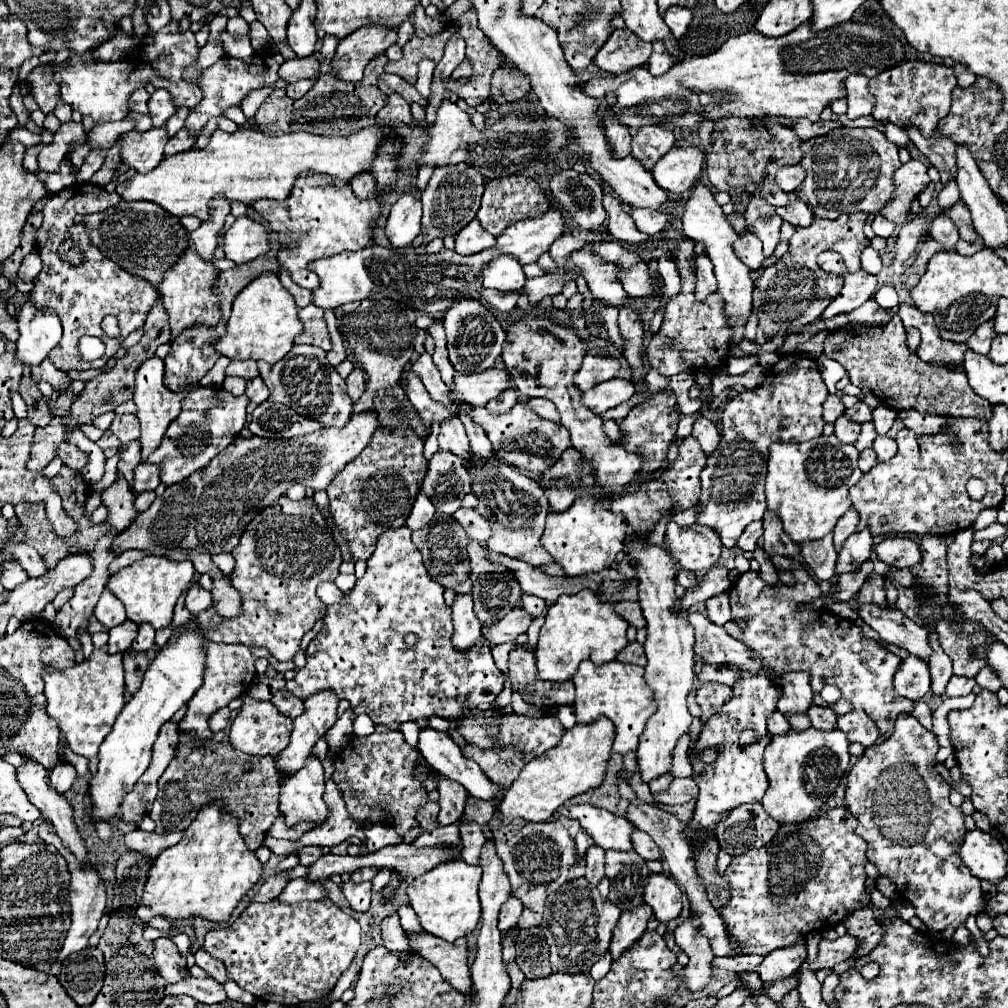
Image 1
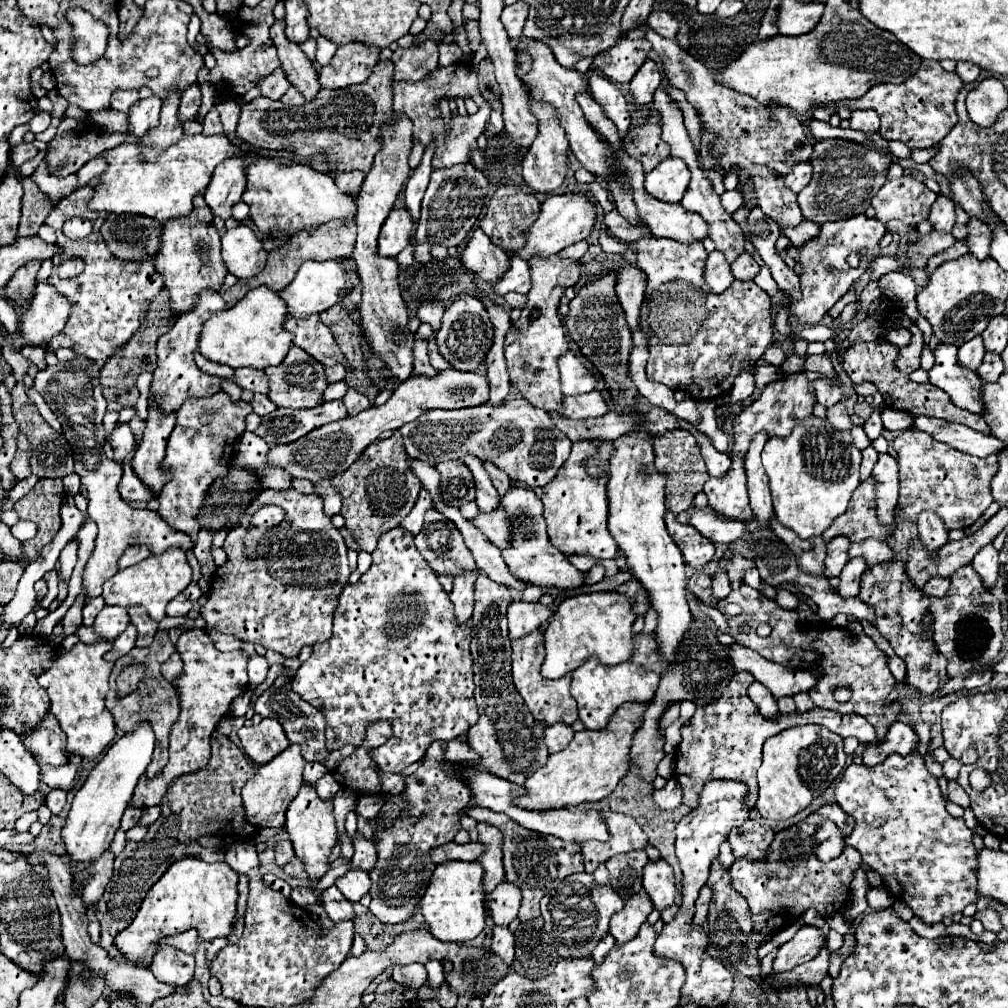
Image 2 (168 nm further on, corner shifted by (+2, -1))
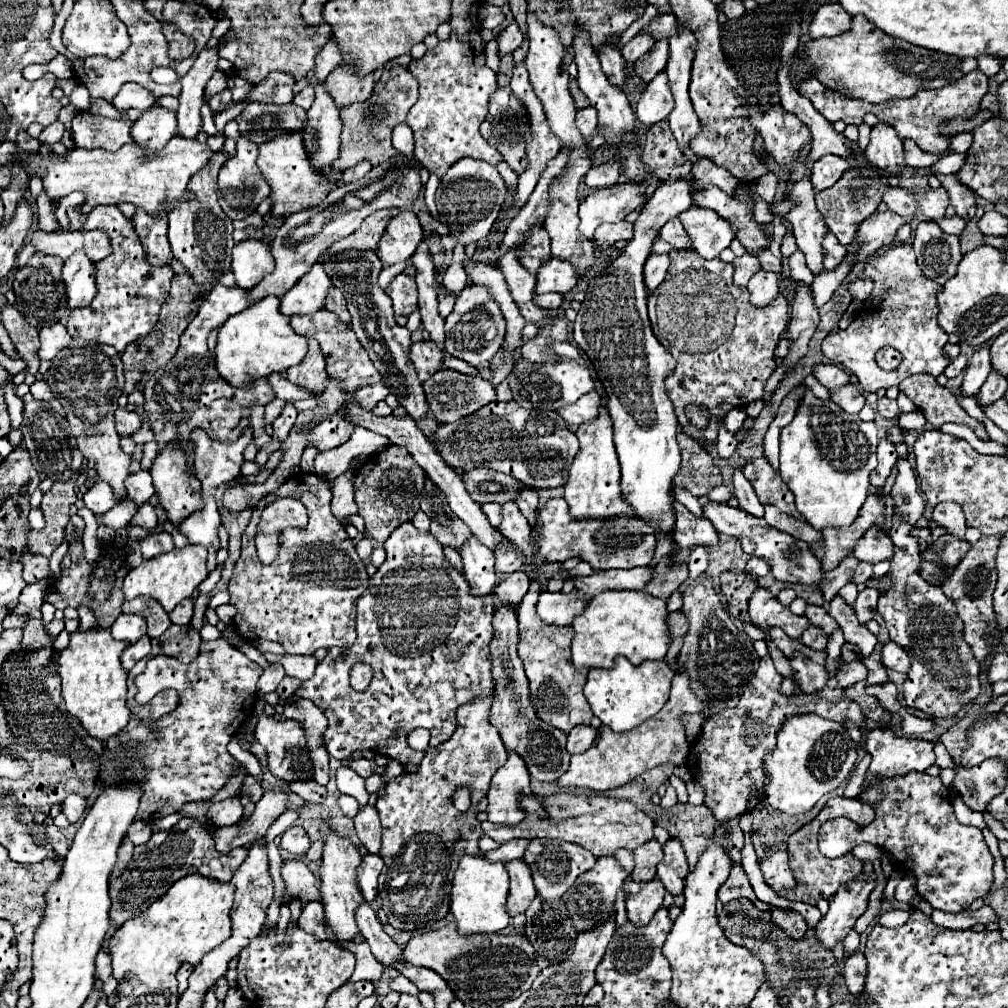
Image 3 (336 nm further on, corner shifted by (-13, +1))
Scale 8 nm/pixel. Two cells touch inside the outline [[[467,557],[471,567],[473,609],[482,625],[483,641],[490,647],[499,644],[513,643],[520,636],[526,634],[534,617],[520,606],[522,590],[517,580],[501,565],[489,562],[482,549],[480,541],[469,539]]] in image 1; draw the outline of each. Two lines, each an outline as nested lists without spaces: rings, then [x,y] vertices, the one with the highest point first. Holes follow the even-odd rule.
[[[469,539],[467,546],[467,557],[471,567],[473,609],[482,627],[484,625],[494,625],[506,616],[514,607],[520,606],[522,590],[519,588],[517,580],[509,571],[501,565],[489,562],[482,549],[480,541]]]
[[[521,606],[514,607],[497,624],[482,627],[483,641],[490,647],[505,642],[515,644],[515,640],[520,634],[526,634],[532,621],[534,621],[534,617],[524,608]]]

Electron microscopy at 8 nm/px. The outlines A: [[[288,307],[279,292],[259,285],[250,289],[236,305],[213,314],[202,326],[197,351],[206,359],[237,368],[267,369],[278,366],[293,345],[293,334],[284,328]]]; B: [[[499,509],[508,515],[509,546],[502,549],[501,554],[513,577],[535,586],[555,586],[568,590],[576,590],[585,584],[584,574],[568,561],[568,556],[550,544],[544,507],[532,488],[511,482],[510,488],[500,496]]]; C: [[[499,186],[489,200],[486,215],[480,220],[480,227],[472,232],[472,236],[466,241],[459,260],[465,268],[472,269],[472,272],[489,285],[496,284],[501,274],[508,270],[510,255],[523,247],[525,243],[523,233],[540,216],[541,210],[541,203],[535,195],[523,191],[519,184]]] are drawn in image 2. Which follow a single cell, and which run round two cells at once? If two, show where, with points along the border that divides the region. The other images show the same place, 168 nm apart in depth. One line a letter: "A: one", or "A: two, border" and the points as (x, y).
A: one
B: one
C: two, border (479, 227), (494, 242), (509, 255)

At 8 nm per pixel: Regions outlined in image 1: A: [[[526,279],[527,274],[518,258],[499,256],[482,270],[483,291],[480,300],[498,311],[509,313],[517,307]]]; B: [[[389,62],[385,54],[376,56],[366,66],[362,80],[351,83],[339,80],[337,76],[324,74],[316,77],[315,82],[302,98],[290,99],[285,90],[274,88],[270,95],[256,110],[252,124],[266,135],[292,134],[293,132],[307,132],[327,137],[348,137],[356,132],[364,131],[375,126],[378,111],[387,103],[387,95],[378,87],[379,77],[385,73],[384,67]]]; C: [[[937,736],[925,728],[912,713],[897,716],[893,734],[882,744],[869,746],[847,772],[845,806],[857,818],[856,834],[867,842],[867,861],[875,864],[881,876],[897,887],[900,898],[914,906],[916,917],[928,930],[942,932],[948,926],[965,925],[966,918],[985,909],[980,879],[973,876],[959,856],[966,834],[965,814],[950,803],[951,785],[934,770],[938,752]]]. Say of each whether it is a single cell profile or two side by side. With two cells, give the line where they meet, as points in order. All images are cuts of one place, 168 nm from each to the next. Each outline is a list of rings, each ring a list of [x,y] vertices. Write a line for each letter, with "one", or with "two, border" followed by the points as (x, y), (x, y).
A: two, border (483, 289), (493, 288), (502, 291), (517, 290), (519, 292)
B: one
C: one

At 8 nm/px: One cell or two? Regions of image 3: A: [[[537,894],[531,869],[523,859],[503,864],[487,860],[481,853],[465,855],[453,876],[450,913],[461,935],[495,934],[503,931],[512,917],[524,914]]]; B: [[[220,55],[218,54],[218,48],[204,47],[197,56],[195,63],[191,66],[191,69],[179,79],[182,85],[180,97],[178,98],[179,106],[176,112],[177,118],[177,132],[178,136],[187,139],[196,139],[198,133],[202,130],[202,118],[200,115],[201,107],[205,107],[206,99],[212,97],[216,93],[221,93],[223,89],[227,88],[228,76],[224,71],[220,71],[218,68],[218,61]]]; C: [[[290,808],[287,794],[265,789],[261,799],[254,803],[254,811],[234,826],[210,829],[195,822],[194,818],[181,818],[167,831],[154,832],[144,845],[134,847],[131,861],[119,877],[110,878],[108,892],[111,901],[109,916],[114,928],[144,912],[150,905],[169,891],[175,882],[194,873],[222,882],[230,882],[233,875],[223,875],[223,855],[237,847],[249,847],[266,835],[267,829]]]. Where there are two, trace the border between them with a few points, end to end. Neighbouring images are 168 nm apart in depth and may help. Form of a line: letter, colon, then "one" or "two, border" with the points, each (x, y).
A: two, border (504, 864), (509, 878), (509, 890), (505, 907), (511, 917)
B: two, border (218, 68), (204, 86), (203, 97), (205, 100)
C: two, border (213, 829), (214, 847), (223, 854)

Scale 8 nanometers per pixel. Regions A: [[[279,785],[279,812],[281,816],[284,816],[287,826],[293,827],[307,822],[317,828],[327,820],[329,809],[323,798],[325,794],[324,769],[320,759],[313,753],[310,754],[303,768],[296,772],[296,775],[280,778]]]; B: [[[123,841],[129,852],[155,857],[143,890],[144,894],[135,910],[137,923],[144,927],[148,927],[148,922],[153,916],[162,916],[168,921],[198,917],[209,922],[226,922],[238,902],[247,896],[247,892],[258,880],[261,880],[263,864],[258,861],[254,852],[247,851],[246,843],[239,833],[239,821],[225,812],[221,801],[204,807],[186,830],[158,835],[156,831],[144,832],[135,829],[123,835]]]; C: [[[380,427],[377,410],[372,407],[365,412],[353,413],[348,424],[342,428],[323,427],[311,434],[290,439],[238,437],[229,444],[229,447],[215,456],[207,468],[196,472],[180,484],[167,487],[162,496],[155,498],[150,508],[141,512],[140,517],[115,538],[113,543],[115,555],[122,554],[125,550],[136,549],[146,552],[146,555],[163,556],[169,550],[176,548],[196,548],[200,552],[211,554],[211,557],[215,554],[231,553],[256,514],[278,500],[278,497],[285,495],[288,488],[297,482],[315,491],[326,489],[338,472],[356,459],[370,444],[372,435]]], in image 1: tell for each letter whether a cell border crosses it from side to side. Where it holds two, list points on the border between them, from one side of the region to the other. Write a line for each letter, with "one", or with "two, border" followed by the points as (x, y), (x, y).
A: one
B: two, border (183, 831), (184, 836), (175, 845), (162, 849), (156, 857)
C: one

